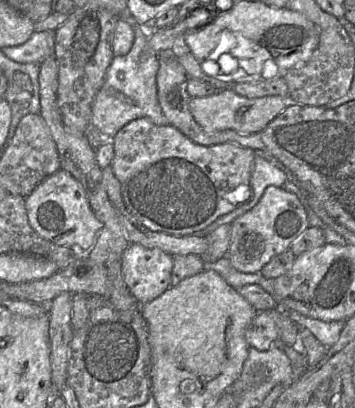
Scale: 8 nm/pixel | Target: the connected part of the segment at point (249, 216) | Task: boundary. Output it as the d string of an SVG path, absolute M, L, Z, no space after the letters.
M268 186L258 203L231 224L230 245L226 253L240 272L259 272L274 256L290 245L309 227L306 210L296 194L282 187Z

